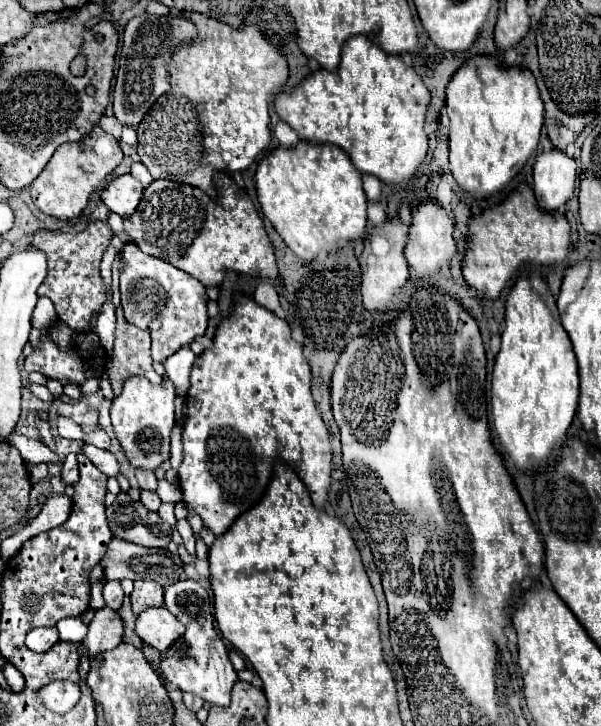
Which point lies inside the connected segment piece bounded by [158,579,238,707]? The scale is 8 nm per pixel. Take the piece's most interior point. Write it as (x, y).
(197, 663)

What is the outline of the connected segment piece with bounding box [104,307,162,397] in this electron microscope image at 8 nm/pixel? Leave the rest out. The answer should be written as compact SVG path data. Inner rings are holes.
M116 307L118 323L116 323L116 339L112 347L112 359L104 363L104 375L112 385L114 397L122 393L122 385L126 379L140 375L146 377L150 383L160 383L162 377L152 369L150 357L150 335L128 321L124 321L122 307Z

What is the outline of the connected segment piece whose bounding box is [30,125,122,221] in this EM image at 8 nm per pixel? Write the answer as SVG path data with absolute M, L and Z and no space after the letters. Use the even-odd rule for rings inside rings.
M96 125L94 131L82 137L80 143L64 143L62 147L56 149L46 169L30 185L32 199L36 207L46 215L52 215L62 221L74 219L86 209L92 193L120 165L120 161L122 161L122 149L118 141Z

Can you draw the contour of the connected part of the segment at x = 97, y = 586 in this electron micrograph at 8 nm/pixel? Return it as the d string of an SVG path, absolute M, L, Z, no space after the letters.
M103 576L97 583L91 585L90 607L94 610L101 609L105 606L105 602L102 596L102 589L107 581L108 580Z

